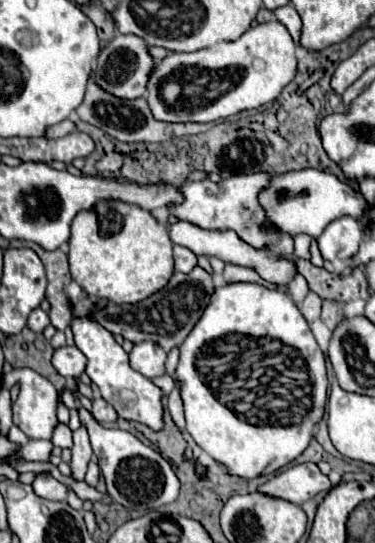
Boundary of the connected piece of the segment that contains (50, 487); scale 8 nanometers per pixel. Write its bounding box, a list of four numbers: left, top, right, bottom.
[33,475,67,501]

